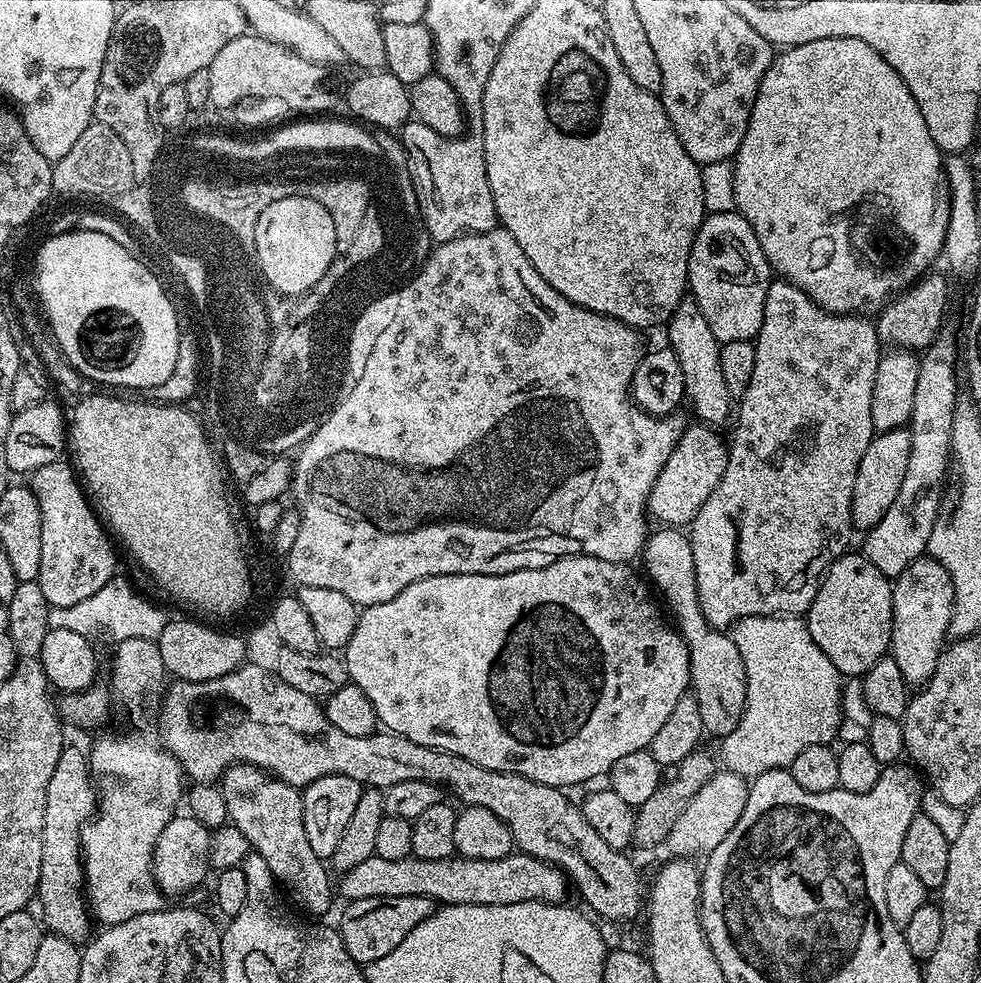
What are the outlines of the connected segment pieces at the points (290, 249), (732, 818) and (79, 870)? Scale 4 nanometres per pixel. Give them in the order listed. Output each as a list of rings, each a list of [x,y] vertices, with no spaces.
[[[290,195],[270,202],[270,206],[262,210],[256,223],[254,262],[256,258],[265,282],[274,293],[293,298],[313,291],[329,275],[328,267],[337,256],[334,222],[322,202]]]
[[[718,770],[710,782],[702,786],[690,800],[667,835],[664,846],[669,849],[673,857],[692,858],[694,854],[707,854],[717,848],[726,838],[726,834],[734,828],[734,823],[742,816],[748,797],[748,785],[745,777],[727,770]]]
[[[65,746],[60,751],[58,766],[54,766],[54,774],[50,774],[50,786],[46,786],[38,904],[40,900],[39,915],[42,917],[43,927],[51,935],[77,942],[83,941],[89,935],[88,920],[90,921],[90,909],[84,895],[84,861],[80,855],[80,827],[92,819],[97,803],[98,792],[90,775],[87,755],[72,746]]]

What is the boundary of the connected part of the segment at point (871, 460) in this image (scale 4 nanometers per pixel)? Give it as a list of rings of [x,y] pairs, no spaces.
[[[907,427],[895,428],[889,432],[876,432],[862,462],[858,462],[858,478],[854,478],[854,498],[852,499],[852,526],[856,530],[867,530],[882,522],[882,514],[890,510],[898,490],[902,490],[902,481],[906,479],[906,470],[910,467],[910,434]]]

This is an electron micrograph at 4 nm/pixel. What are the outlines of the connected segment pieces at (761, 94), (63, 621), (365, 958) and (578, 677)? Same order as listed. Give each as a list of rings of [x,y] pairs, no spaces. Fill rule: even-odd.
[[[818,38],[818,42],[784,48],[781,53],[762,78],[746,138],[742,138],[742,146],[736,151],[732,165],[735,211],[741,212],[746,222],[754,226],[754,234],[758,234],[758,242],[773,273],[801,288],[816,304],[842,302],[852,306],[862,302],[866,296],[860,294],[860,286],[864,286],[864,282],[866,286],[874,285],[872,280],[864,280],[864,276],[852,284],[852,272],[860,272],[860,268],[856,268],[856,260],[852,260],[852,252],[848,252],[840,212],[844,212],[852,200],[868,196],[868,192],[892,200],[896,220],[900,220],[900,228],[916,240],[916,256],[924,256],[920,268],[927,273],[944,251],[951,198],[944,175],[945,157],[934,138],[930,138],[926,118],[922,118],[922,110],[918,110],[918,102],[914,102],[906,82],[902,82],[894,66],[890,66],[878,50],[866,46],[862,38]],[[840,268],[848,268],[846,282],[854,288],[854,294],[838,294],[844,282]]]
[[[122,574],[112,576],[97,594],[91,595],[85,602],[75,606],[50,606],[47,612],[47,624],[52,629],[71,630],[74,633],[89,637],[92,632],[102,632],[119,642],[126,638],[146,638],[155,640],[165,628],[168,616],[154,603],[138,594],[135,588]]]
[[[425,896],[362,898],[351,901],[347,907],[338,923],[340,937],[346,946],[346,954],[350,954],[356,964],[367,966],[378,958],[386,958],[386,954],[390,954],[390,950],[394,950],[394,946],[414,930],[414,926],[426,922],[434,911],[434,902]]]
[[[564,556],[545,568],[527,568],[501,576],[446,574],[422,578],[406,586],[406,590],[390,598],[390,602],[367,605],[360,612],[354,634],[350,634],[350,642],[342,650],[348,679],[370,698],[377,721],[387,731],[410,738],[410,742],[418,742],[418,746],[441,748],[443,752],[458,754],[486,770],[518,774],[561,790],[568,790],[571,784],[584,784],[595,776],[607,777],[618,758],[643,752],[651,745],[654,734],[666,723],[678,698],[689,691],[692,678],[687,642],[669,621],[669,625],[664,621],[665,613],[653,589],[637,572],[628,564],[606,562],[593,556]]]

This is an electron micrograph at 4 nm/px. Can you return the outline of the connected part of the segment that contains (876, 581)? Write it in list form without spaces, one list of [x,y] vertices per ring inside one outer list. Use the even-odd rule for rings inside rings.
[[[845,554],[840,556],[824,573],[820,581],[820,589],[812,605],[808,607],[806,619],[810,638],[834,662],[836,669],[845,677],[863,677],[865,672],[870,671],[874,662],[878,662],[883,656],[889,655],[892,646],[892,586],[893,581],[874,566],[863,554]]]

